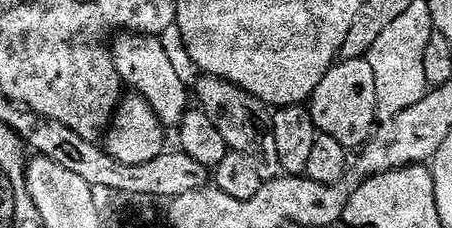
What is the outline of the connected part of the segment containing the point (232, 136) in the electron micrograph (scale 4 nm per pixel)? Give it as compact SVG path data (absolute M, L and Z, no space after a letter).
M203 75L193 88L199 94L198 106L217 125L221 137L225 137L225 145L237 153L245 153L245 157L253 160L257 174L264 181L278 179L283 175L281 161L277 157L277 144L273 137L273 111L266 103L261 102L253 93L245 93L237 85L212 75Z

